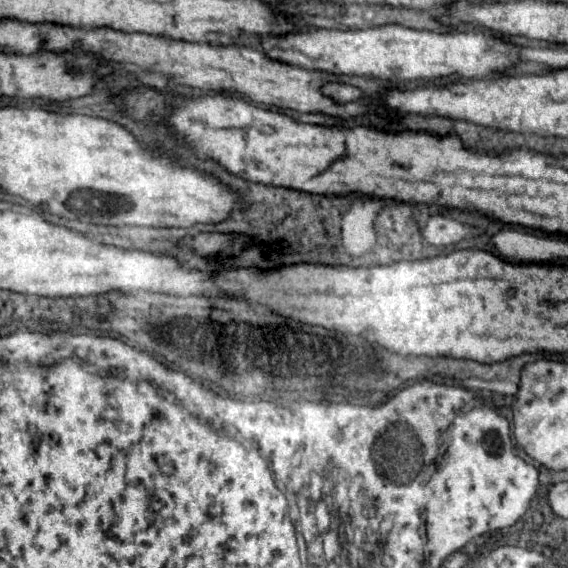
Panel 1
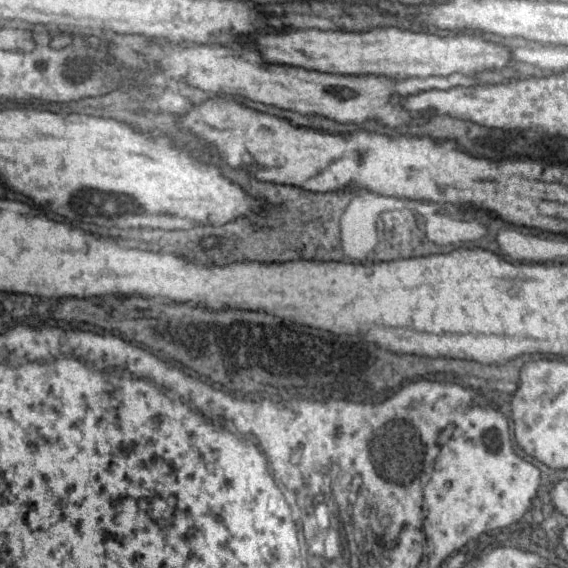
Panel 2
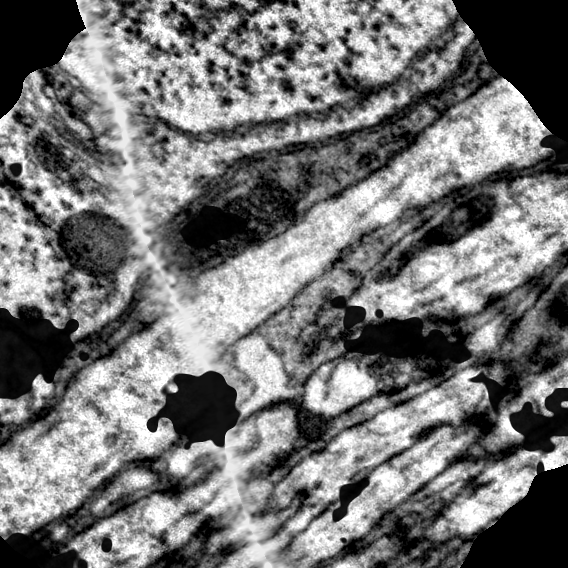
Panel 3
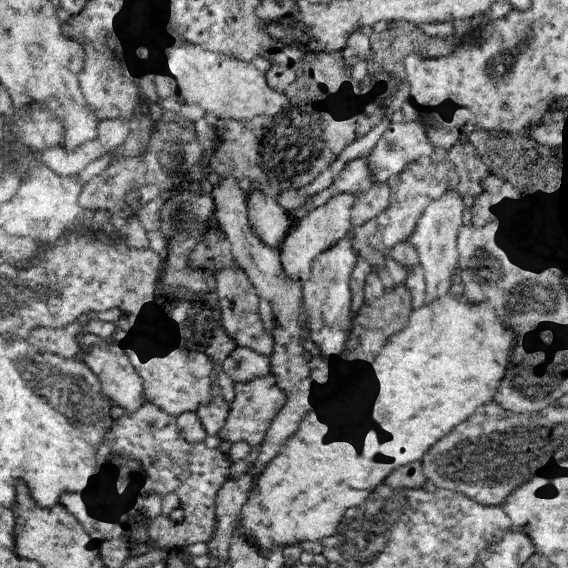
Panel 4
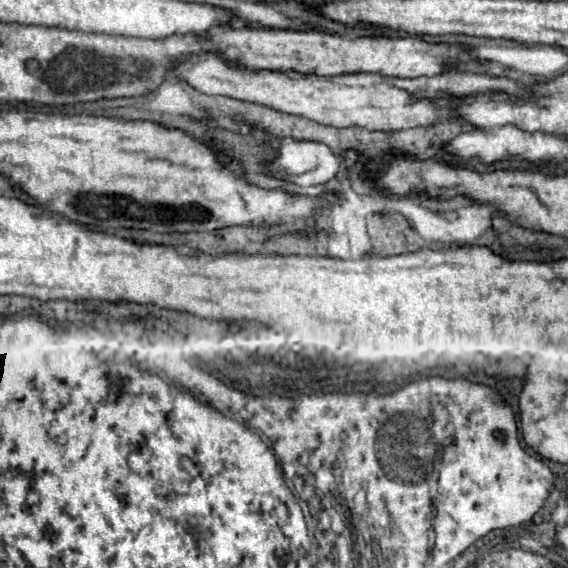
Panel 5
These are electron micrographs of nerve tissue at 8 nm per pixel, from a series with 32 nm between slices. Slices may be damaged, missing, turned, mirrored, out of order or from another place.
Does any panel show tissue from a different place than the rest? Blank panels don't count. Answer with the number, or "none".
4

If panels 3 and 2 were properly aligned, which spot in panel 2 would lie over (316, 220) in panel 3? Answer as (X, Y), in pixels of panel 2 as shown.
(223, 301)

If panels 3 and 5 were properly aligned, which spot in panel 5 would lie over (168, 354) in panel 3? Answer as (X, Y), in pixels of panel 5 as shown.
(405, 319)

